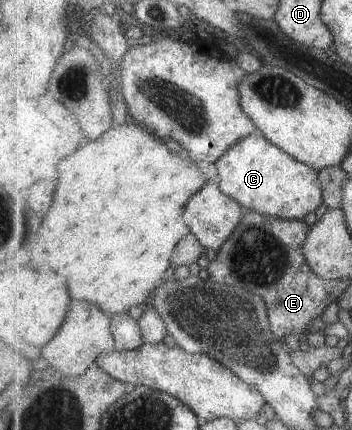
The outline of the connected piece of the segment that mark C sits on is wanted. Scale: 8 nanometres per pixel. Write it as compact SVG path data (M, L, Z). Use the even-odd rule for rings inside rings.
M255 133L234 144L216 163L219 187L247 211L282 219L302 220L324 203L319 172Z

